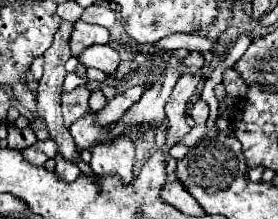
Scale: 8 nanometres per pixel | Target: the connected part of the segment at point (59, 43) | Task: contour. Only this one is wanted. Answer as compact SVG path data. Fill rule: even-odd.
M63 21L61 27L59 27L59 31L55 33L55 39L53 39L49 51L45 51L45 55L43 55L45 65L43 65L43 77L39 79L39 87L37 87L37 91L39 91L39 93L37 93L37 113L39 113L41 119L47 123L49 139L55 141L57 147L59 147L57 155L61 155L61 157L67 159L67 161L77 163L83 175L93 175L93 177L97 177L97 175L93 173L93 169L91 169L87 163L81 161L79 151L77 151L77 147L75 147L75 143L73 143L73 137L69 135L69 129L63 125L63 117L61 117L61 93L63 93L63 79L65 79L65 63L67 63L67 59L71 57L71 51L69 51L69 37L71 37L71 33L73 33L73 23Z

